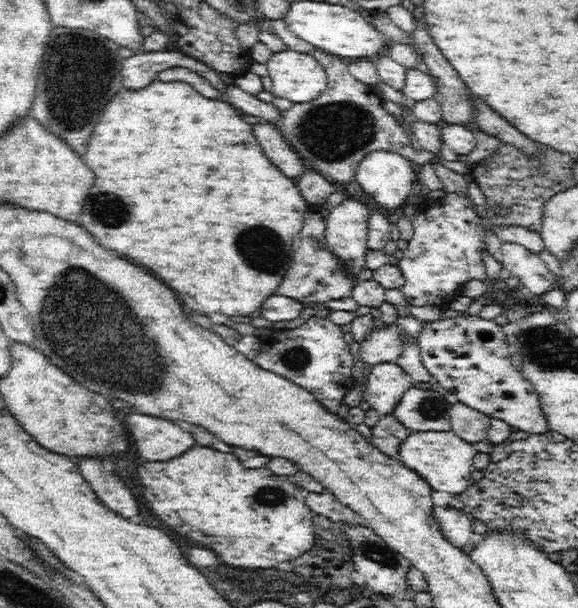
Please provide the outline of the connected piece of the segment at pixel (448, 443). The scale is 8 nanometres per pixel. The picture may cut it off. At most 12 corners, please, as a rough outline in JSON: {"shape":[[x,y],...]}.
{"shape":[[413,431],[403,464],[433,491],[474,483],[472,443],[448,431]]}

